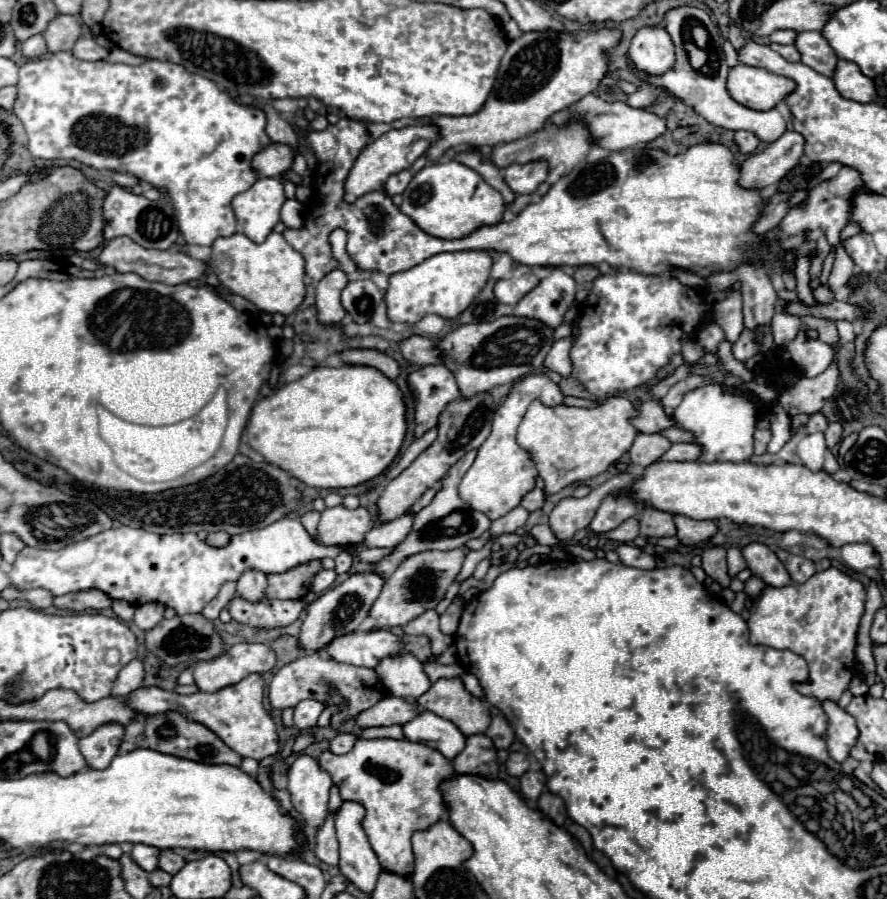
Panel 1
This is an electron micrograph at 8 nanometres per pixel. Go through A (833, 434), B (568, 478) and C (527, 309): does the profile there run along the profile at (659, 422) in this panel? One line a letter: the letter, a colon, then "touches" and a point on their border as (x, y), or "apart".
A: apart
B: touches (632, 422)
C: apart

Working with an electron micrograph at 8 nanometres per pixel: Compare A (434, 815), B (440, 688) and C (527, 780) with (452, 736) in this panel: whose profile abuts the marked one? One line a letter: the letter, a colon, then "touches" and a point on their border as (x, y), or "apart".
A: touches (431, 746)
B: touches (446, 719)
C: apart

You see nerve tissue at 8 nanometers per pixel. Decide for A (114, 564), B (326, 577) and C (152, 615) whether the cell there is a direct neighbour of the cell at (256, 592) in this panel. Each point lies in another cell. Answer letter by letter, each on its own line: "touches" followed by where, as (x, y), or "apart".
A: touches (252, 569)
B: apart
C: apart

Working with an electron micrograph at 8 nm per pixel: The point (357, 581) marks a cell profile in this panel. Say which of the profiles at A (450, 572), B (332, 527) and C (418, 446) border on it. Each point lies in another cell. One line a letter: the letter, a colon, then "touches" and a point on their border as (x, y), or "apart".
A: touches (376, 598)
B: apart
C: apart

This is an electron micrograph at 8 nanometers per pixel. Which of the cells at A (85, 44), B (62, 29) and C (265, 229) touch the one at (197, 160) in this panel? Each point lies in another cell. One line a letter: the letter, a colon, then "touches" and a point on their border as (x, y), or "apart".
A: touches (85, 59)
B: touches (59, 51)
C: touches (232, 200)

